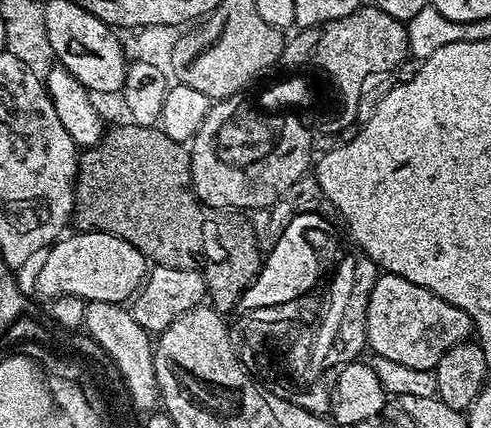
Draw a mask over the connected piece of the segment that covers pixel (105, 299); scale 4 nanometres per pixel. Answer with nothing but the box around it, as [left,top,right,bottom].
[38,231,148,304]

